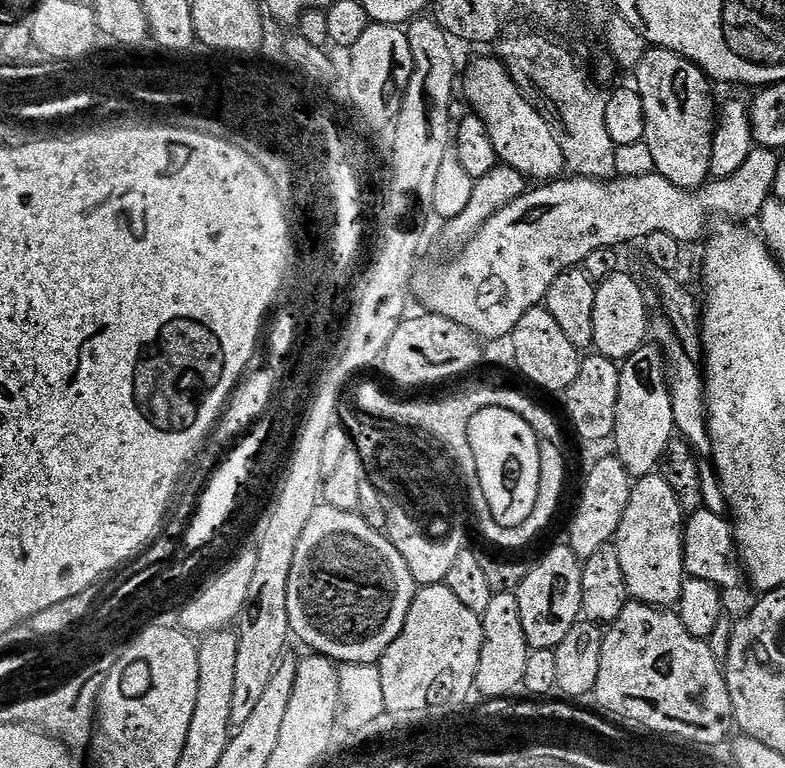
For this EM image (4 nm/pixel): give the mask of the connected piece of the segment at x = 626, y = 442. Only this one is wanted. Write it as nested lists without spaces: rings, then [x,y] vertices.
[[[646,342],[620,364],[620,401],[614,433],[615,455],[626,466],[629,476],[653,475],[661,467],[670,442],[677,435],[674,406],[668,385],[664,351]]]

